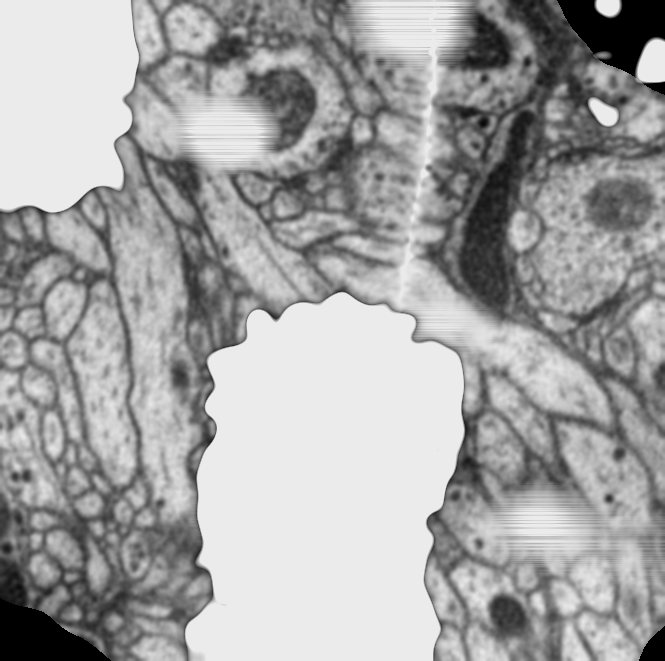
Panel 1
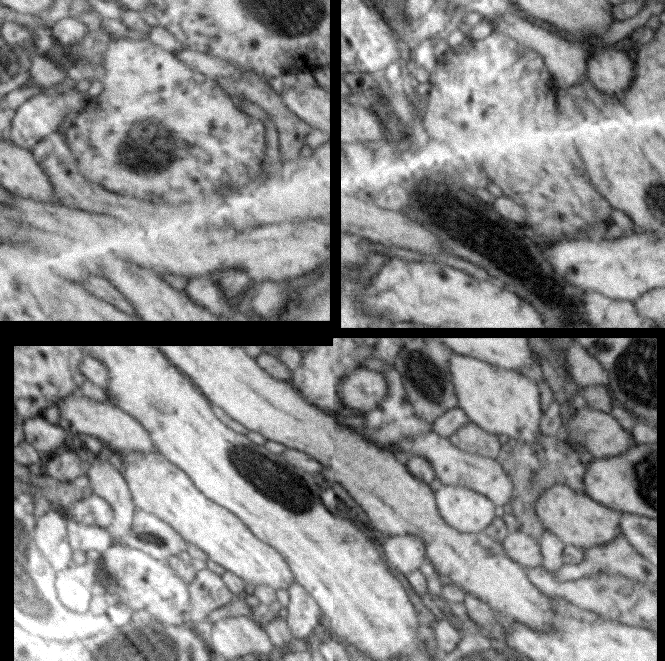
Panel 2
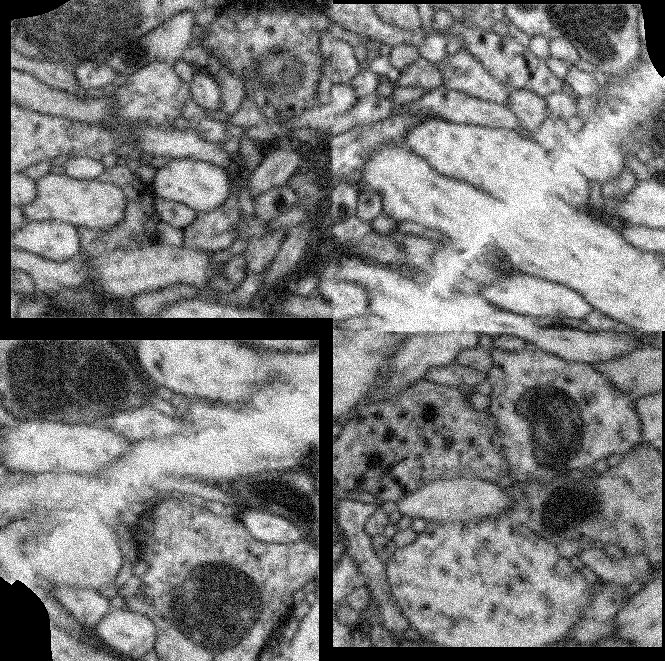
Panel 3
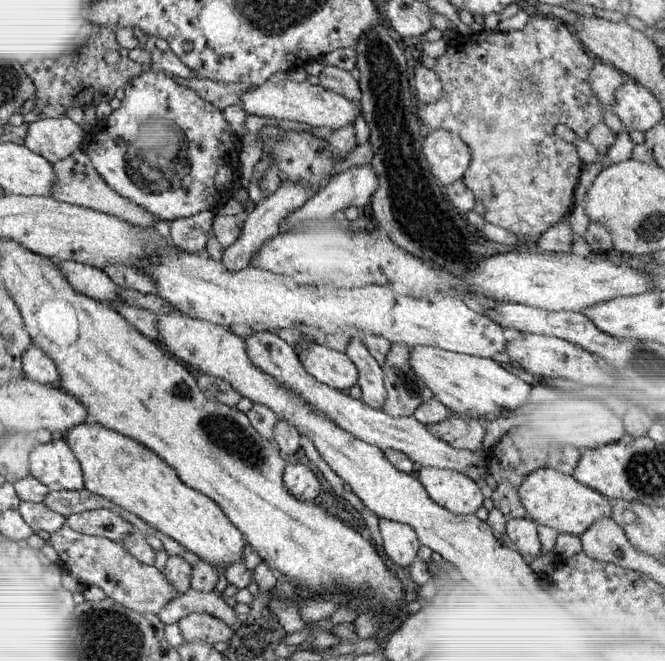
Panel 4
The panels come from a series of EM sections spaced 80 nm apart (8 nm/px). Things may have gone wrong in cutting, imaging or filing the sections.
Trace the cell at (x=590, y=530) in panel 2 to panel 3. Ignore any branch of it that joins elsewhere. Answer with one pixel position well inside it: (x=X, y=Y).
(x=97, y=204)

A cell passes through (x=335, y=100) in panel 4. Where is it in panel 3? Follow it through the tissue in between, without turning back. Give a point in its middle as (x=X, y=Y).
(x=457, y=498)

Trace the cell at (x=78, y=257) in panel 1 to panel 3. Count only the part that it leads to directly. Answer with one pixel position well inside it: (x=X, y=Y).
(x=650, y=204)

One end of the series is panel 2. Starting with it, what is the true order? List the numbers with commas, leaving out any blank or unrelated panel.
2, 4, 1, 3

